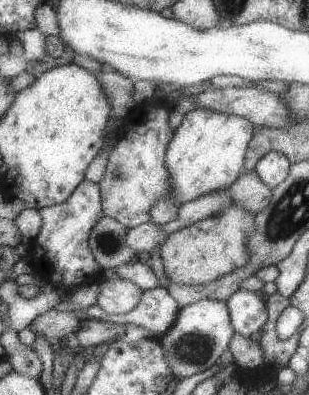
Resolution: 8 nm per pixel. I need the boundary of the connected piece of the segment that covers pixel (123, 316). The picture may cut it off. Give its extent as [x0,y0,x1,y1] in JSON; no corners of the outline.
[84,287,182,339]

